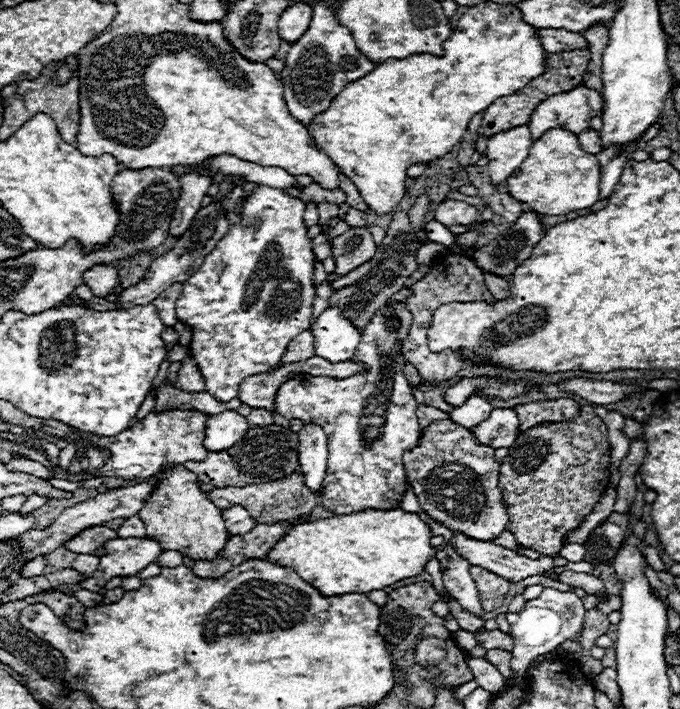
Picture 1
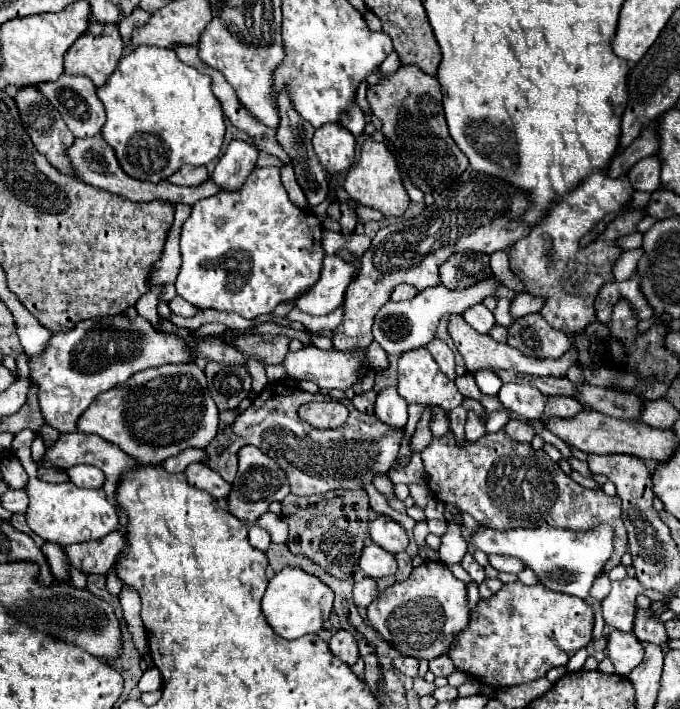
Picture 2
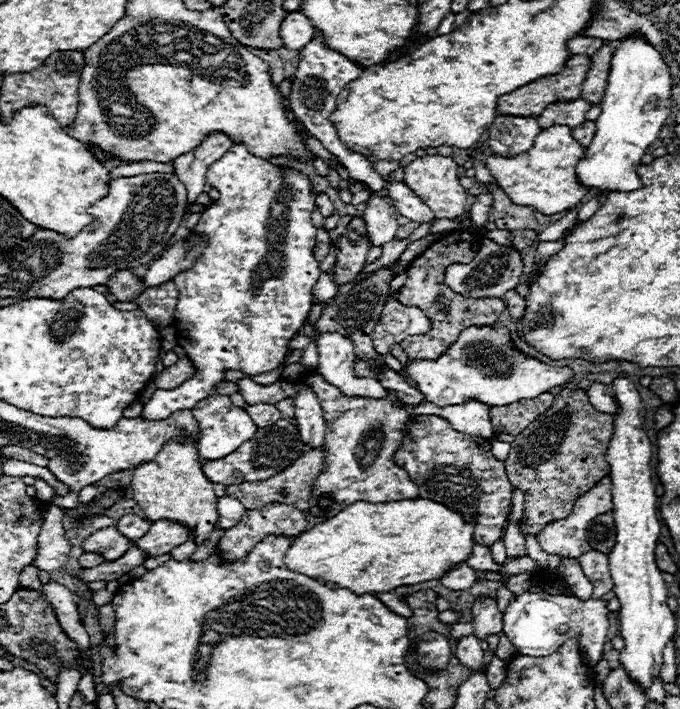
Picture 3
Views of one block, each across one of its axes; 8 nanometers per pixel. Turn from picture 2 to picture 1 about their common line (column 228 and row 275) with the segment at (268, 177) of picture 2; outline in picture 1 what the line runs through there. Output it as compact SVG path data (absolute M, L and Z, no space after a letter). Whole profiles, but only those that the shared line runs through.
M256 186L242 204L242 220L230 224L228 234L206 256L202 266L182 282L184 288L176 300L176 316L192 328L190 356L196 360L198 370L204 376L206 392L218 402L230 402L236 398L238 386L246 376L268 372L276 366L286 352L288 342L310 328L316 290L312 284L316 256L302 214L304 202L300 198L288 196L282 188Z

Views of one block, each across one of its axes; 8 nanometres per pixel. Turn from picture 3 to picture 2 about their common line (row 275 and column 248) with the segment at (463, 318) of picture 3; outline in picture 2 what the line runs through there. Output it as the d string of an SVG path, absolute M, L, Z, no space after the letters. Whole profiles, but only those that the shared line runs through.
M282 382L268 384L252 404L238 414L234 424L222 434L216 434L212 444L206 446L208 460L204 464L232 482L238 470L238 450L254 444L286 472L290 492L296 496L316 496L340 488L362 490L366 484L372 484L376 476L386 474L398 458L404 430L380 422L374 414L358 412L350 400L346 400L350 416L344 426L334 430L314 428L298 416L298 410L302 404L318 400L318 396L320 394L302 392L300 388L284 388Z

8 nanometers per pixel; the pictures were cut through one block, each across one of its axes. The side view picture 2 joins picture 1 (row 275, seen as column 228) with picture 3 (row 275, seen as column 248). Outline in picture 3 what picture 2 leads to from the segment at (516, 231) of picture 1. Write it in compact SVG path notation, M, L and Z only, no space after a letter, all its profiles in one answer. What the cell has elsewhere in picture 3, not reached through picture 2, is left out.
M484 240L480 252L470 264L452 264L446 270L446 284L464 298L500 298L520 284L522 274L524 264L516 250L498 246L492 240Z

